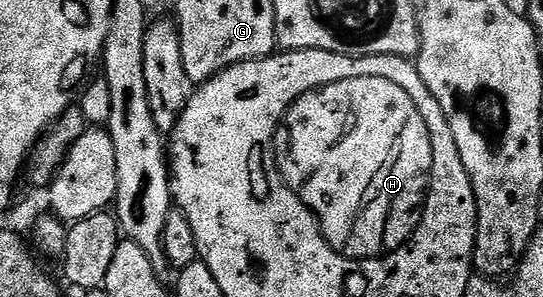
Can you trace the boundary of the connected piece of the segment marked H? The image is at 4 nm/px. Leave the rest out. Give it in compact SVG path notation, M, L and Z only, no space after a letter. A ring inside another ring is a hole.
M360 77L359 79L343 79L339 83L331 83L322 89L313 89L310 93L304 93L285 113L283 137L284 133L285 158L282 161L280 158L279 161L283 180L289 188L296 189L297 194L301 196L301 202L317 216L317 222L321 224L321 233L333 250L340 253L342 257L349 257L352 261L368 261L375 257L383 257L387 253L393 253L410 241L421 221L421 211L425 207L425 194L429 191L429 172L433 162L433 152L427 123L423 123L423 115L419 115L419 107L411 103L411 95L407 95L403 87L391 83L388 79ZM413 123L422 123L421 131L415 131Z

